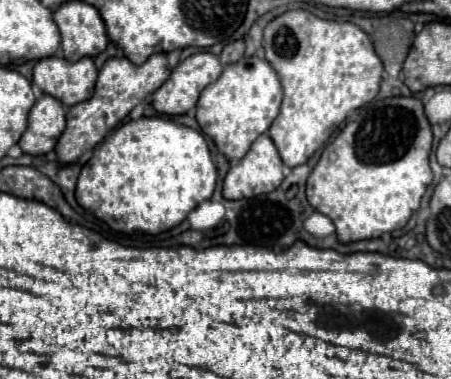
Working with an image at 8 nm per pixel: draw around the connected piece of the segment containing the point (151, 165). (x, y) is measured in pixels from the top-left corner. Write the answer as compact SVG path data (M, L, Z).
M141 116L139 120L129 120L121 124L93 152L89 162L81 168L75 198L85 210L91 210L99 220L103 220L109 228L117 232L139 230L145 234L161 234L181 224L193 208L209 200L215 190L215 182L217 166L201 132L183 124L175 124L167 116Z

